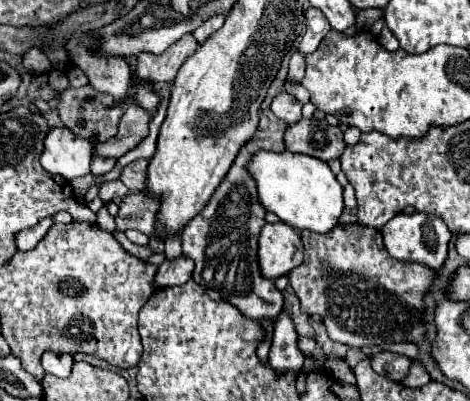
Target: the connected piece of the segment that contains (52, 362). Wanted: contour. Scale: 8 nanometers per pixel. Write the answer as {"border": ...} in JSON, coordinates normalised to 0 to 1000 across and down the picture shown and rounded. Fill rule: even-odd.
{"border":[[[98,875],[89,885],[89,915],[94,915],[94,925],[111,930],[119,940],[145,940],[153,910],[157,910],[153,885],[119,885],[111,875]]]}

